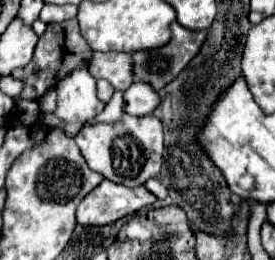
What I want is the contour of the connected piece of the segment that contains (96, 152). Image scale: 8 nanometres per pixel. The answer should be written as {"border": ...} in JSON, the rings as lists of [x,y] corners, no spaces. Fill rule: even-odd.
{"border":[[[124,114],[122,122],[116,124],[94,124],[84,126],[80,134],[74,138],[88,166],[100,172],[104,178],[124,184],[124,186],[140,186],[148,178],[156,176],[162,166],[162,124],[156,116],[128,116]]]}

